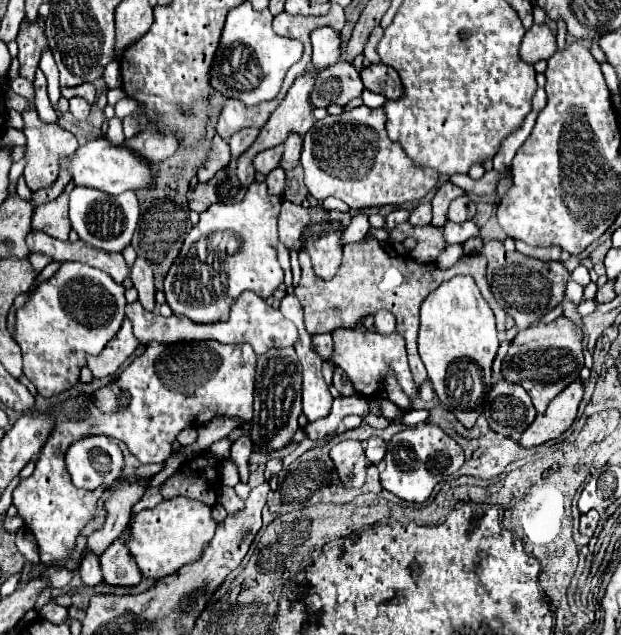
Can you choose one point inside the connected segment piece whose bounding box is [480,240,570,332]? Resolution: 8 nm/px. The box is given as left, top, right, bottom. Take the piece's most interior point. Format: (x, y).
(528, 288)

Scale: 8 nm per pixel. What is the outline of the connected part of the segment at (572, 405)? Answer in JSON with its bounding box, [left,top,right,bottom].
[520,380,584,446]

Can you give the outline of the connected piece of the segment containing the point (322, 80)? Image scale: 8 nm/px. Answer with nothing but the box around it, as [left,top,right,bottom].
[312,62,362,108]

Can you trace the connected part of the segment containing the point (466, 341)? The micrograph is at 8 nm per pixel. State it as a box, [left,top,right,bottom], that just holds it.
[418,276,500,428]

